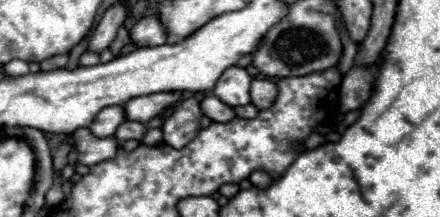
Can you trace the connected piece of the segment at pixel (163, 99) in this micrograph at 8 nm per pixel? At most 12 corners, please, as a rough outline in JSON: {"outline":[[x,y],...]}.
{"outline":[[156,92],[126,102],[126,118],[148,122],[182,98]]}

